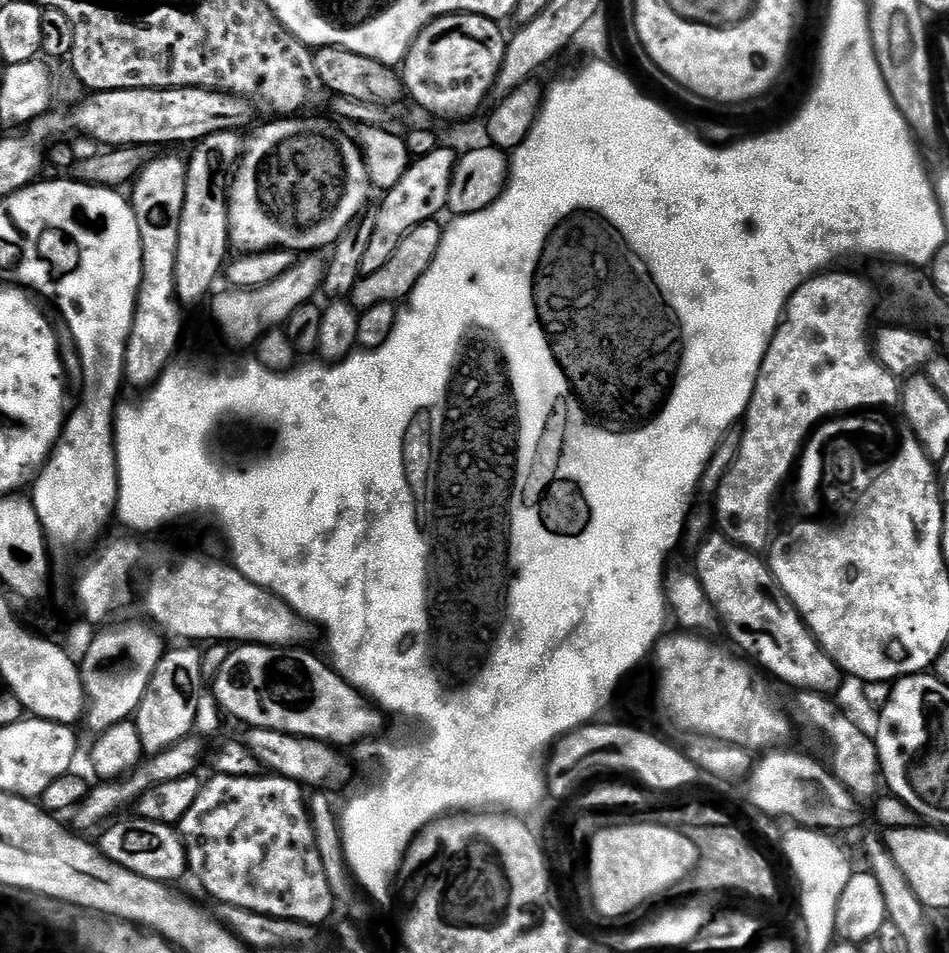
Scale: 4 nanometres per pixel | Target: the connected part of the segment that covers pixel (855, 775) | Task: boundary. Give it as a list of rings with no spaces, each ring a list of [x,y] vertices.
[[[804,692],[801,695],[800,708],[804,711],[804,716],[813,724],[820,728],[821,732],[832,743],[832,764],[830,771],[843,788],[847,788],[853,796],[863,798],[863,796],[877,795],[876,787],[881,787],[882,773],[880,770],[880,759],[876,749],[875,739],[867,737],[858,730],[850,719],[846,718],[835,699],[819,692]]]

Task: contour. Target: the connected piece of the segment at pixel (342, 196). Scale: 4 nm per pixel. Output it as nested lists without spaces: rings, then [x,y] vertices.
[[[304,115],[272,118],[276,120],[261,123],[243,145],[242,155],[234,168],[236,177],[232,180],[232,192],[227,193],[228,239],[233,249],[241,248],[241,253],[291,250],[297,254],[312,254],[320,250],[316,248],[327,249],[356,223],[363,213],[360,211],[368,204],[370,185],[360,145],[340,129],[343,127],[335,119]]]

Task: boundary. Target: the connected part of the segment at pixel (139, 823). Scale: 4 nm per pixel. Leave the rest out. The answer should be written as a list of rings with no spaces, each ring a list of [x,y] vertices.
[[[139,818],[120,820],[113,828],[105,830],[104,837],[98,840],[98,847],[106,858],[134,874],[142,874],[142,878],[176,882],[172,880],[182,879],[184,872],[186,876],[189,871],[184,841],[181,840],[179,831],[171,824],[159,824]]]

